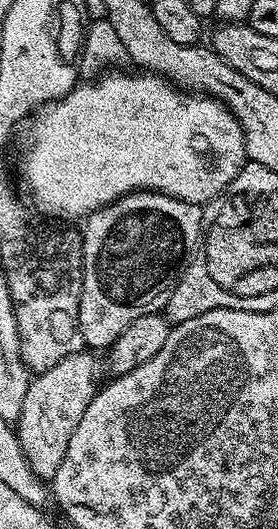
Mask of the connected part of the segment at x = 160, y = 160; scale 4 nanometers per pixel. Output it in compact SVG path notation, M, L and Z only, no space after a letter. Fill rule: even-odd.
M116 69L111 73L101 74L91 81L81 82L72 88L72 91L64 99L59 99L53 103L48 103L41 107L27 120L28 140L24 143L24 148L20 151L20 179L24 182L26 190L32 194L31 202L36 202L37 212L45 211L48 215L57 215L60 221L83 220L100 207L105 207L107 203L112 203L116 199L121 199L124 195L129 195L131 191L157 191L163 195L173 195L187 203L203 205L208 203L216 195L221 195L234 181L234 177L244 168L245 160L242 158L242 144L244 141L244 130L238 128L232 131L228 127L228 118L232 116L228 108L218 99L213 99L211 95L201 95L185 91L176 86L175 83L168 82L161 75L151 73L136 73L140 75L127 75L126 72Z

